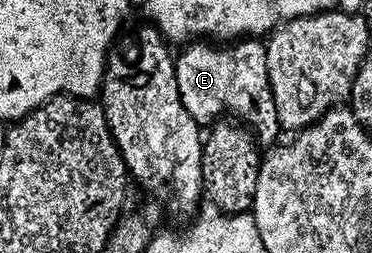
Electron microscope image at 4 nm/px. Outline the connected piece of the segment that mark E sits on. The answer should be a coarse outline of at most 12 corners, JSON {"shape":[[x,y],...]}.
{"shape":[[192,40],[174,55],[195,122],[228,115],[270,147],[281,127],[266,45]]}

